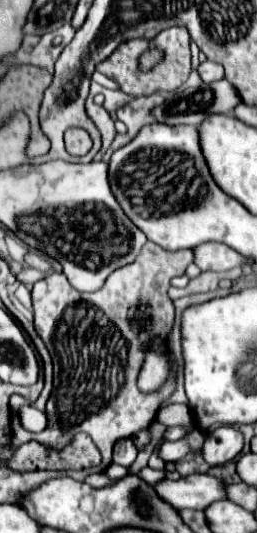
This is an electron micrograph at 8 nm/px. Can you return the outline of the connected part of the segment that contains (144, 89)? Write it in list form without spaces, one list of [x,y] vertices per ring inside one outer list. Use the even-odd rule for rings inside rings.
[[[169,27],[165,31],[159,33],[159,39],[155,41],[155,45],[159,45],[163,51],[165,51],[165,59],[153,67],[149,73],[141,73],[139,71],[139,65],[137,65],[137,59],[143,51],[147,51],[149,47],[153,47],[151,41],[147,39],[131,39],[131,41],[125,41],[121,43],[113,53],[111,57],[107,57],[103,63],[97,65],[97,71],[101,71],[103,75],[111,77],[113,81],[117,81],[121,85],[121,91],[125,91],[127,95],[133,95],[133,97],[141,97],[141,95],[151,95],[155,91],[175,91],[177,87],[181,87],[189,73],[191,73],[191,53],[189,53],[189,31],[187,27]]]

